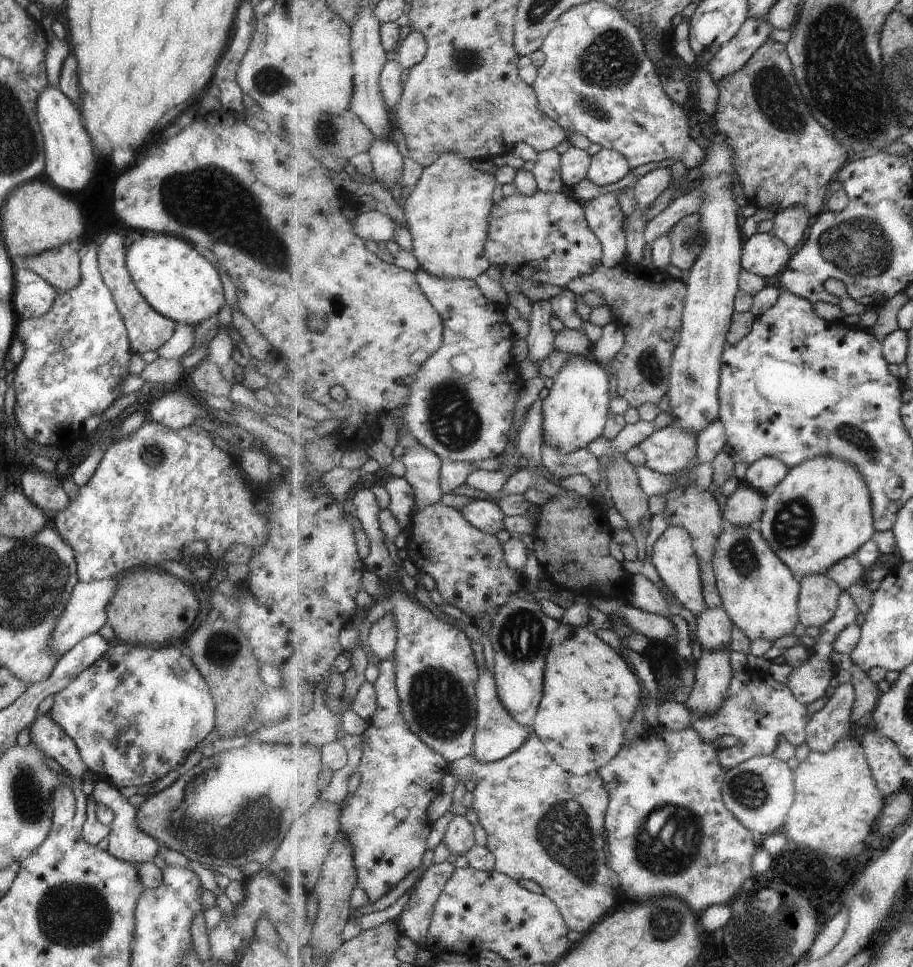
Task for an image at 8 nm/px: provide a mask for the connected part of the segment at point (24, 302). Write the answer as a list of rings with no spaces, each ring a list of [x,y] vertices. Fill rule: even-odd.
[[[15,265],[13,273],[12,308],[21,319],[37,318],[53,304],[55,289],[38,274]]]

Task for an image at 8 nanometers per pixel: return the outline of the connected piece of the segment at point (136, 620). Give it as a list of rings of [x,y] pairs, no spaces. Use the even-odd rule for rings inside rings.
[[[133,568],[119,576],[116,589],[106,606],[106,619],[114,636],[122,643],[161,644],[189,632],[196,623],[198,602],[189,583],[156,568]]]

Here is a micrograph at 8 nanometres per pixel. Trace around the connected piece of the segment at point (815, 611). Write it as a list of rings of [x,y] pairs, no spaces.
[[[809,575],[800,579],[800,582],[800,622],[805,627],[821,628],[838,612],[838,602],[843,590],[829,575]]]

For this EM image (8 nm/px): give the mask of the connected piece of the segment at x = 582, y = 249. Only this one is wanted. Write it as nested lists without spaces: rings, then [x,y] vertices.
[[[541,189],[532,195],[518,193],[510,197],[503,196],[493,205],[489,217],[490,233],[485,250],[490,264],[500,268],[502,277],[499,282],[504,286],[507,294],[520,293],[523,280],[567,288],[571,281],[593,274],[602,265],[604,257],[602,240],[589,228],[583,208],[581,201],[571,198],[565,192],[550,193]]]

